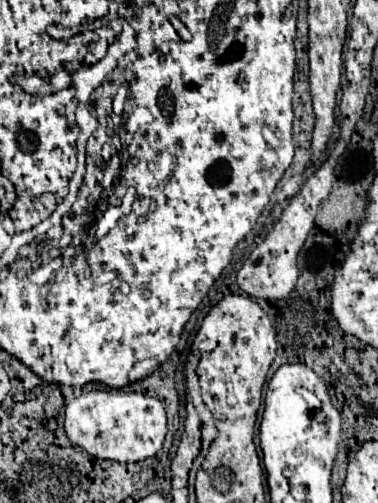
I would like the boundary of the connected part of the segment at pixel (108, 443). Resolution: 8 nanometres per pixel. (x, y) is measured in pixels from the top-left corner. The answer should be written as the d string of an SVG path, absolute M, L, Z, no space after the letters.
M90 391L76 397L66 407L66 433L72 443L94 457L112 459L118 463L142 461L154 457L162 449L168 433L166 409L156 397L146 397L136 391Z

